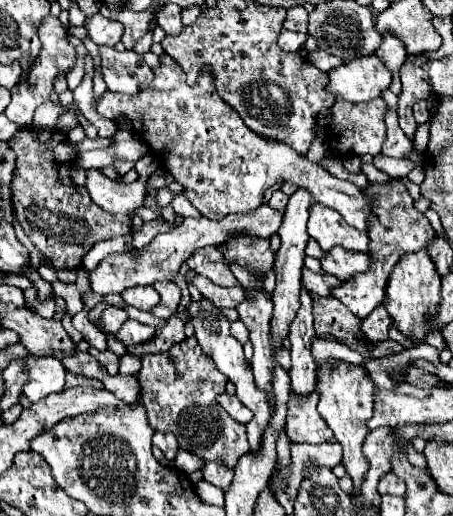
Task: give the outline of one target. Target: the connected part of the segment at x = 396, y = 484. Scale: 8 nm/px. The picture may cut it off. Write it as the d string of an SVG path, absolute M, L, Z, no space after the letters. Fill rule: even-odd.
M387 473L385 477L381 477L379 481L379 493L381 495L397 495L397 497L405 497L405 483L395 475L395 473Z

